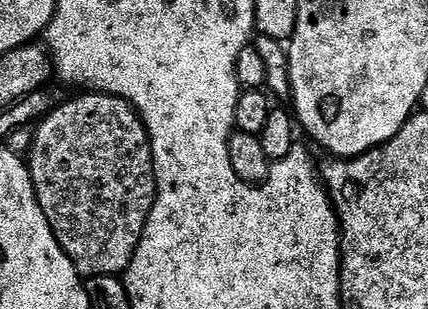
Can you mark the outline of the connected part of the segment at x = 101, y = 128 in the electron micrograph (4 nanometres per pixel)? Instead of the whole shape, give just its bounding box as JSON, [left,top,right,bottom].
[28,90,158,278]

